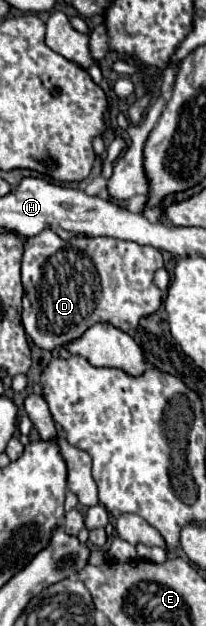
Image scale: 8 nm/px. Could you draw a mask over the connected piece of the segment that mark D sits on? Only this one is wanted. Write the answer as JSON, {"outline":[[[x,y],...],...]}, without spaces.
{"outline":[[[53,230],[27,238],[21,260],[23,274],[23,326],[39,348],[55,350],[79,338],[95,322],[109,322],[129,334],[135,332],[141,316],[149,316],[163,302],[163,292],[153,284],[155,270],[163,268],[163,256],[153,246],[139,246],[135,242],[115,238],[71,238],[63,240]]]}

